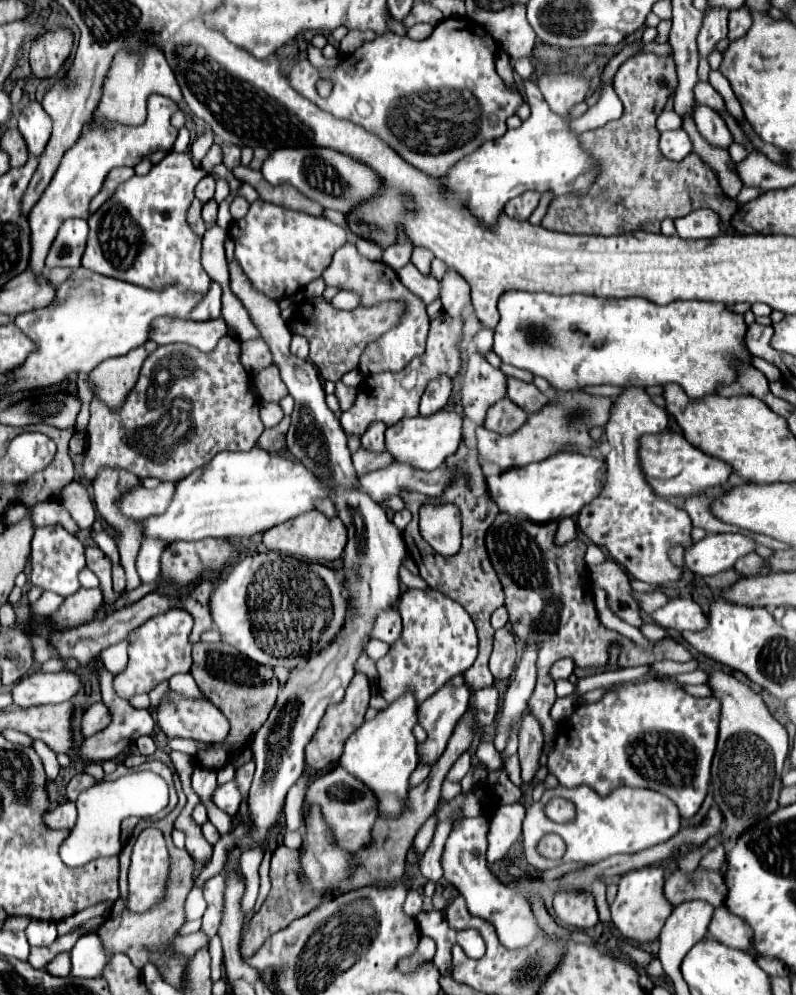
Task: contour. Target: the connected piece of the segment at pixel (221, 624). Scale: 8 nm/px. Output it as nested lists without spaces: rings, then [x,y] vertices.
[[[274,551],[258,553],[232,565],[226,571],[226,575],[218,581],[208,603],[212,621],[222,635],[222,641],[236,647],[240,653],[244,653],[246,657],[250,657],[260,665],[266,665],[266,661],[270,661],[270,653],[262,653],[262,649],[258,649],[258,641],[254,641],[254,633],[250,633],[250,609],[246,609],[246,597],[250,597],[250,581],[254,581],[254,573],[258,573],[258,565],[266,565],[266,561],[278,561],[278,553]]]

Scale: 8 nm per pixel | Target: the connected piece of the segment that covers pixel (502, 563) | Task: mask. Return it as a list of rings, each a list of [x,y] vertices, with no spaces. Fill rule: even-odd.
[[[498,513],[498,517],[494,519],[492,527],[486,531],[486,549],[488,549],[488,557],[492,561],[494,571],[498,573],[498,579],[504,587],[504,607],[508,611],[510,617],[510,625],[512,625],[512,633],[522,639],[526,645],[536,645],[538,649],[538,659],[536,659],[536,667],[538,667],[538,683],[534,689],[534,695],[530,697],[530,711],[538,713],[538,719],[542,721],[542,727],[546,731],[546,743],[556,739],[556,723],[550,717],[550,709],[552,709],[552,697],[550,697],[550,675],[548,669],[554,661],[570,657],[572,661],[576,661],[578,667],[588,667],[588,665],[606,665],[608,657],[610,657],[610,647],[614,643],[621,645],[621,653],[619,655],[618,664],[620,668],[634,667],[639,665],[652,665],[656,661],[672,660],[676,663],[688,663],[692,661],[692,653],[682,647],[680,643],[676,643],[674,639],[662,639],[656,643],[656,647],[652,651],[642,651],[636,645],[632,645],[626,637],[622,637],[620,633],[607,629],[604,625],[598,625],[598,613],[594,607],[594,595],[592,595],[592,587],[588,579],[588,569],[584,563],[584,551],[586,545],[576,539],[572,543],[566,543],[564,547],[556,547],[554,545],[554,535],[556,535],[558,523],[550,521],[550,523],[534,523],[534,521],[522,521],[516,519],[508,513]]]

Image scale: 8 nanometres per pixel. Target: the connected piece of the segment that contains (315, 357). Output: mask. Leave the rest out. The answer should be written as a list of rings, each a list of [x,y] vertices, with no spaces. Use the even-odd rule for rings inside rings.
[[[314,297],[314,299],[304,299],[292,319],[288,321],[290,333],[298,333],[308,339],[310,343],[310,361],[318,369],[320,377],[324,381],[340,381],[340,377],[352,369],[358,367],[360,353],[364,347],[378,339],[382,333],[386,333],[394,323],[398,323],[400,317],[400,303],[382,303],[376,307],[358,307],[352,311],[342,311],[330,305],[328,299],[324,297]]]

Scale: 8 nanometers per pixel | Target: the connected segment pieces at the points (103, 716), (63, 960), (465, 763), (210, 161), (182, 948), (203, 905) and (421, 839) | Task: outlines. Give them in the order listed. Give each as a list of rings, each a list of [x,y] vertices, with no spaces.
[[[94,703],[88,707],[88,711],[82,717],[82,733],[94,735],[100,729],[106,729],[106,725],[110,725],[110,711],[104,703]]]
[[[68,953],[56,955],[44,969],[54,977],[68,977],[70,975],[70,955]]]
[[[466,751],[466,753],[458,759],[458,763],[454,763],[454,769],[448,773],[448,779],[460,781],[460,777],[456,777],[456,775],[464,775],[468,769],[470,769],[470,753]]]
[[[214,143],[212,147],[210,147],[210,151],[206,153],[206,157],[202,159],[202,169],[208,169],[210,171],[210,167],[214,167],[214,165],[218,165],[218,163],[222,163],[222,145],[218,145],[218,143]]]
[[[196,931],[196,933],[190,933],[190,935],[176,937],[176,939],[174,939],[174,949],[176,949],[178,953],[184,953],[184,955],[194,955],[196,951],[204,949],[206,943],[208,943],[206,933],[204,933],[204,931]]]
[[[194,887],[190,891],[190,897],[186,899],[186,919],[188,921],[201,919],[207,908],[207,903],[202,895],[200,887]]]
[[[432,815],[432,817],[424,823],[422,831],[414,837],[414,845],[412,845],[412,849],[414,849],[418,855],[422,855],[422,853],[428,849],[430,841],[432,841],[432,835],[434,835],[434,829],[436,829],[436,825],[434,825],[434,815]]]

